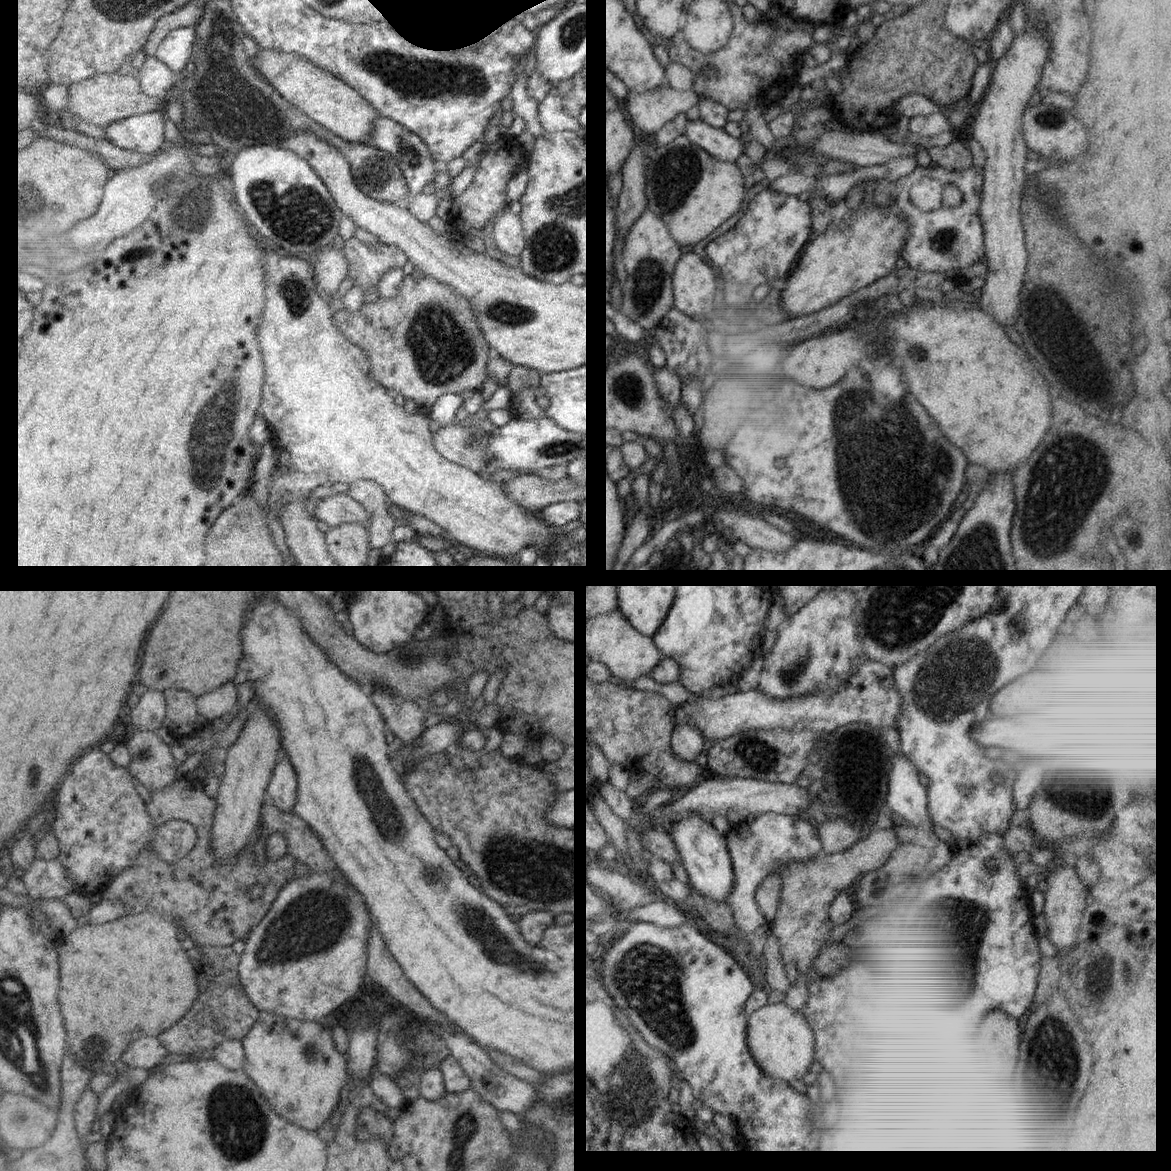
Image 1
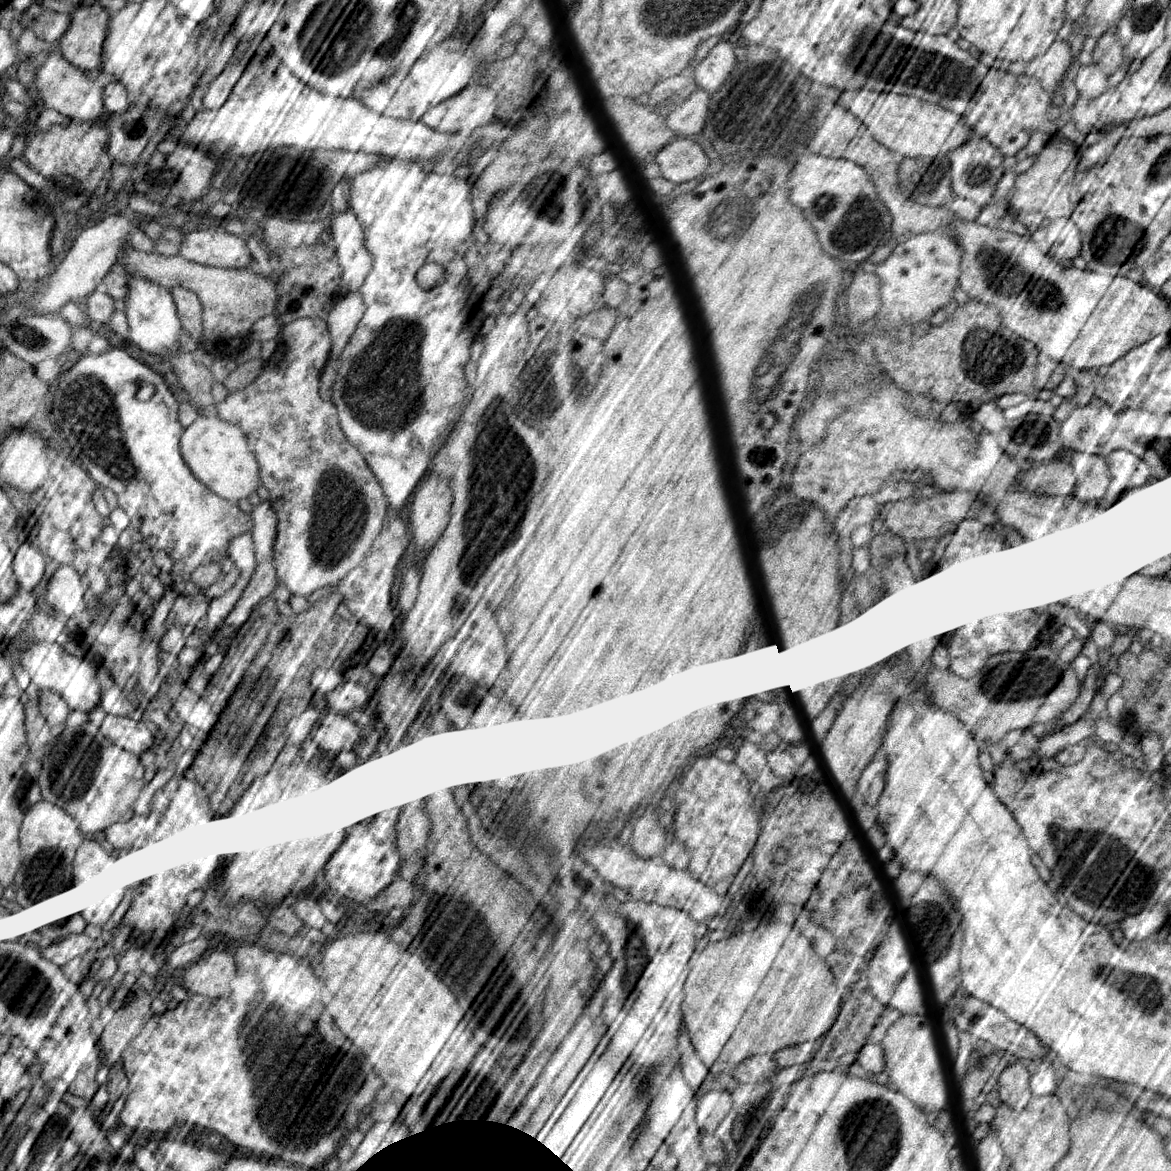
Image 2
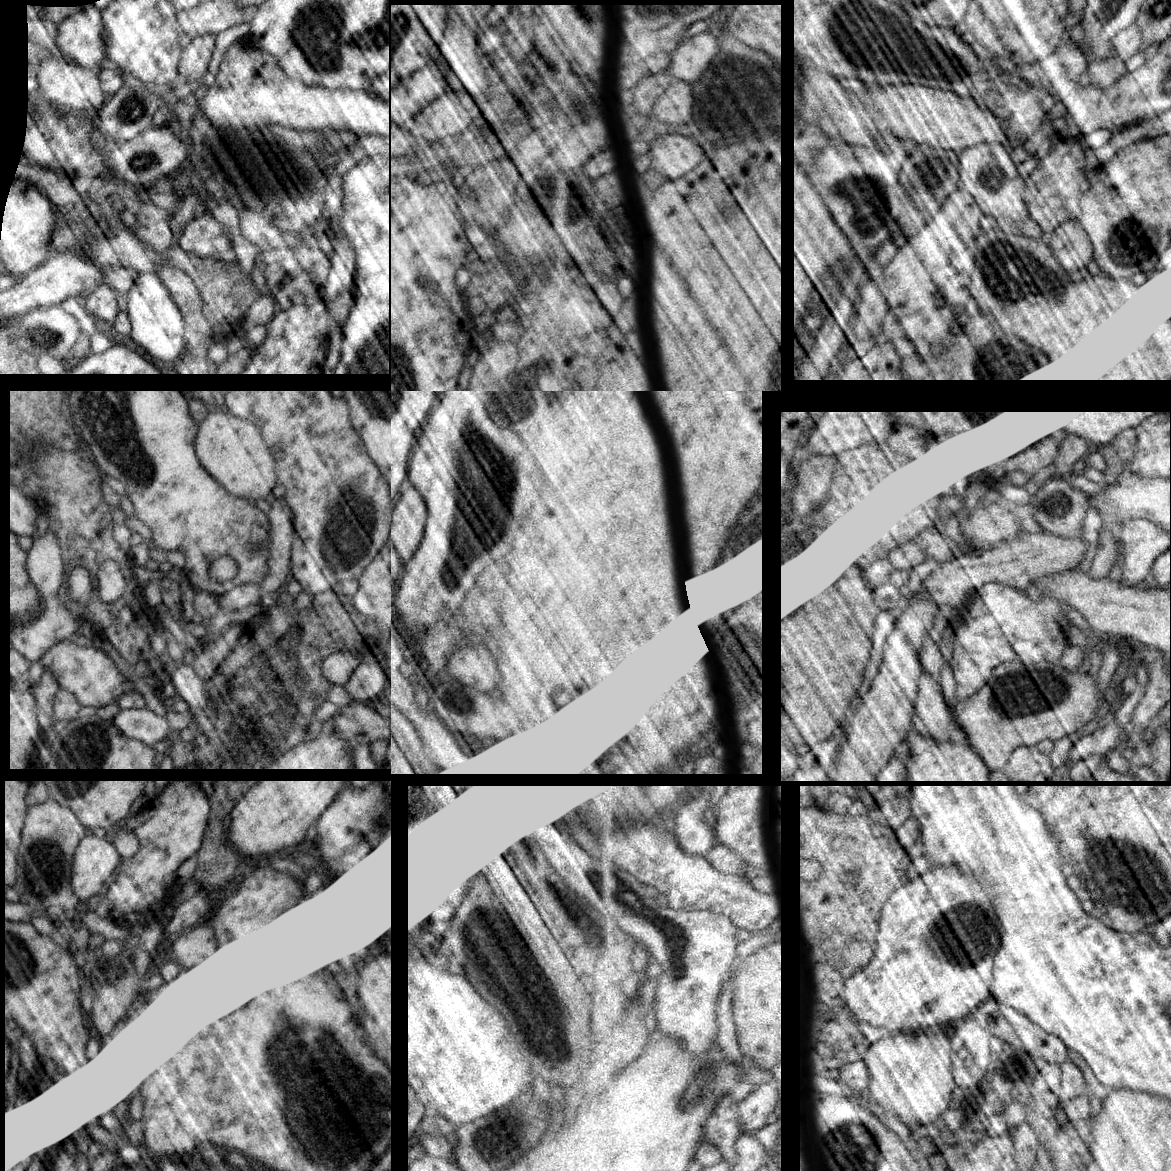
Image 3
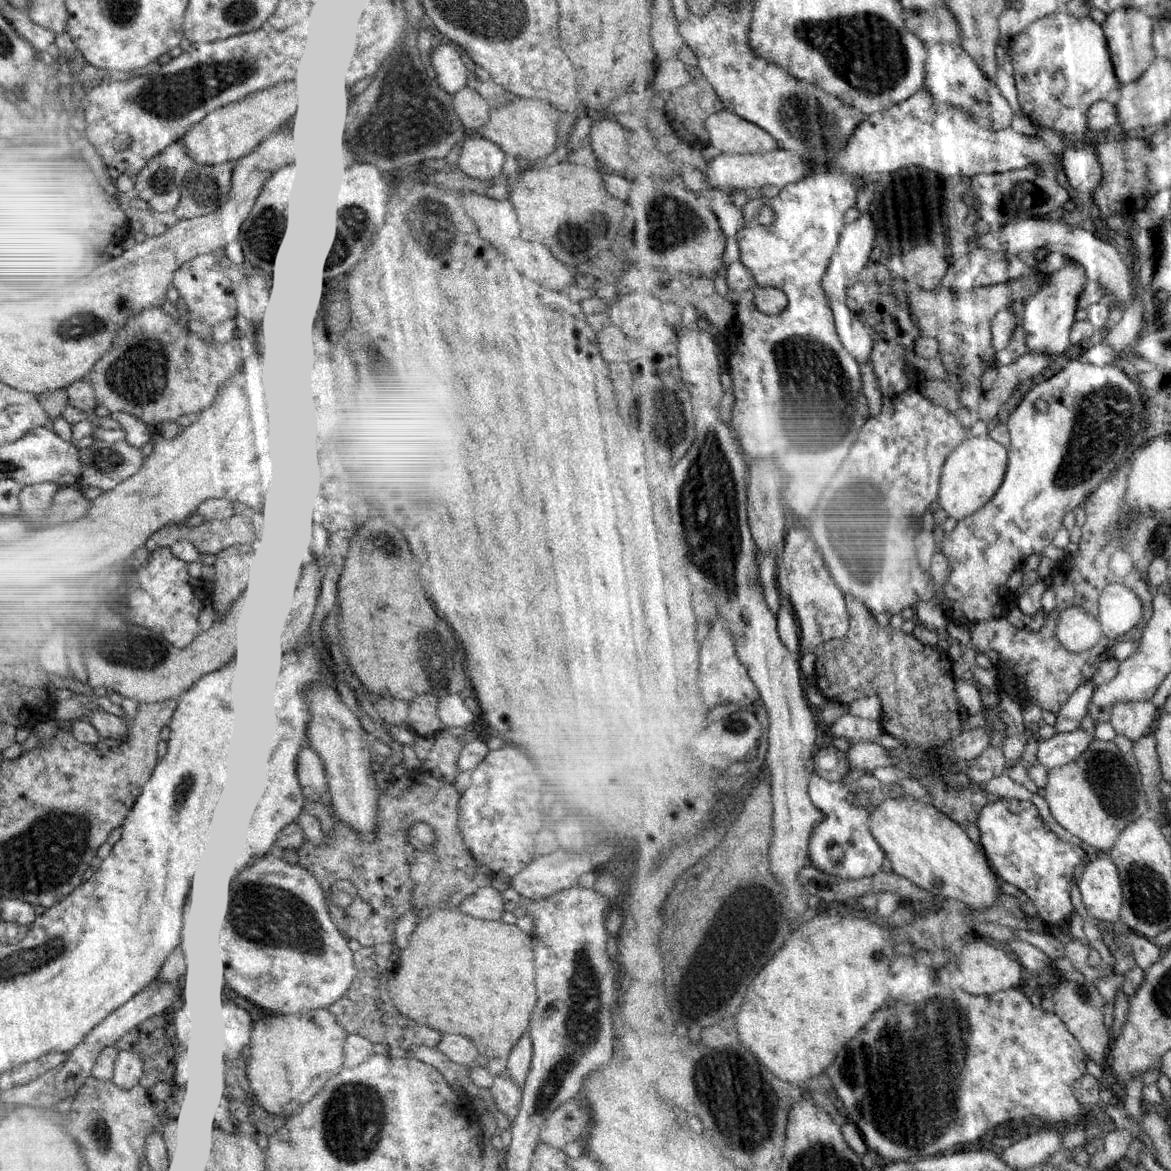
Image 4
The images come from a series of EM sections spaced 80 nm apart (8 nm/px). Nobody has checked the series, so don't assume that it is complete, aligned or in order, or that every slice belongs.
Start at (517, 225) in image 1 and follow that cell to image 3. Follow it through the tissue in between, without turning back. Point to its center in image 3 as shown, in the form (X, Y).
(1072, 246)

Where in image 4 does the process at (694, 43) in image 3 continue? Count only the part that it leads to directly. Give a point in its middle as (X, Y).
(450, 72)

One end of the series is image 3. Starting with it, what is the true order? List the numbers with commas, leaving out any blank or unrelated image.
3, 2, 4, 1

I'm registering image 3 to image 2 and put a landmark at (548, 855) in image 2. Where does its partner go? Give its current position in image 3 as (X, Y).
(588, 865)

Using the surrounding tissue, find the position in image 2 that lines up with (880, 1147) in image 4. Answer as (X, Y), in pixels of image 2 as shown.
(322, 1151)

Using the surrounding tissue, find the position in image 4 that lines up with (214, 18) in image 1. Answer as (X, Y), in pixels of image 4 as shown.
(410, 41)

